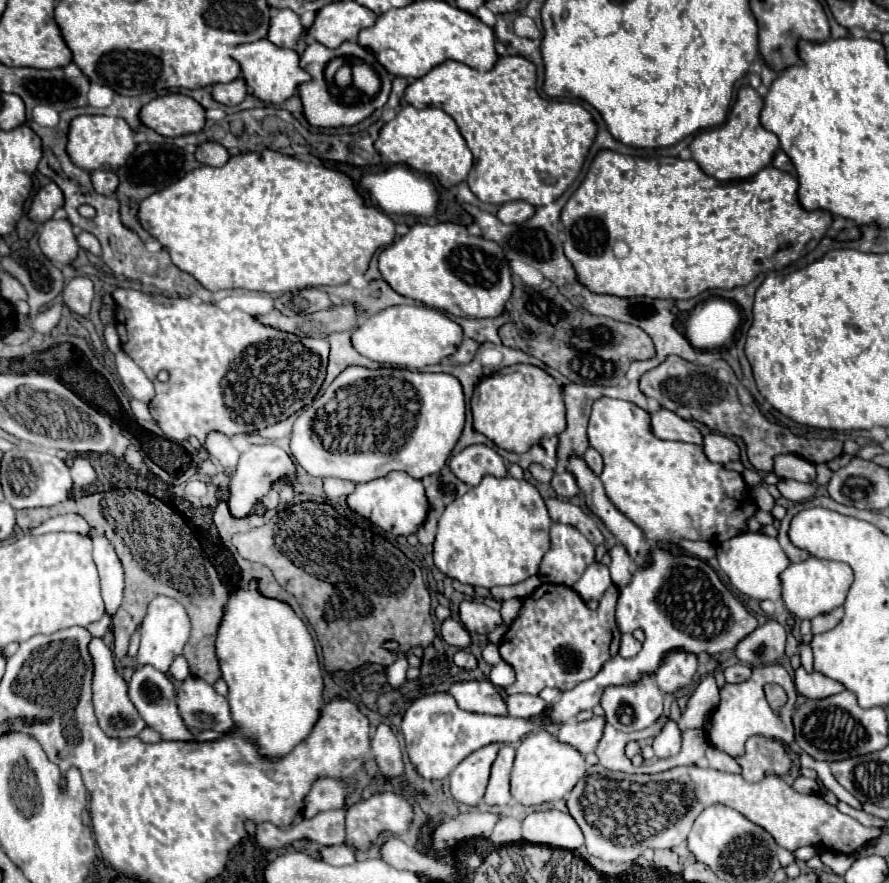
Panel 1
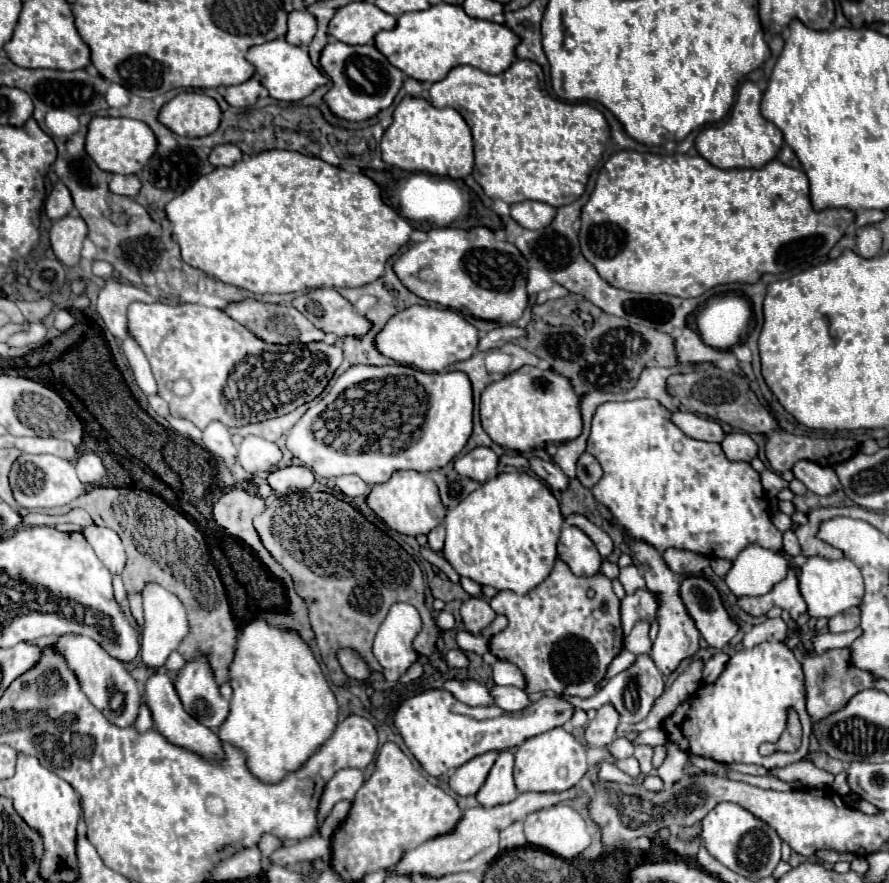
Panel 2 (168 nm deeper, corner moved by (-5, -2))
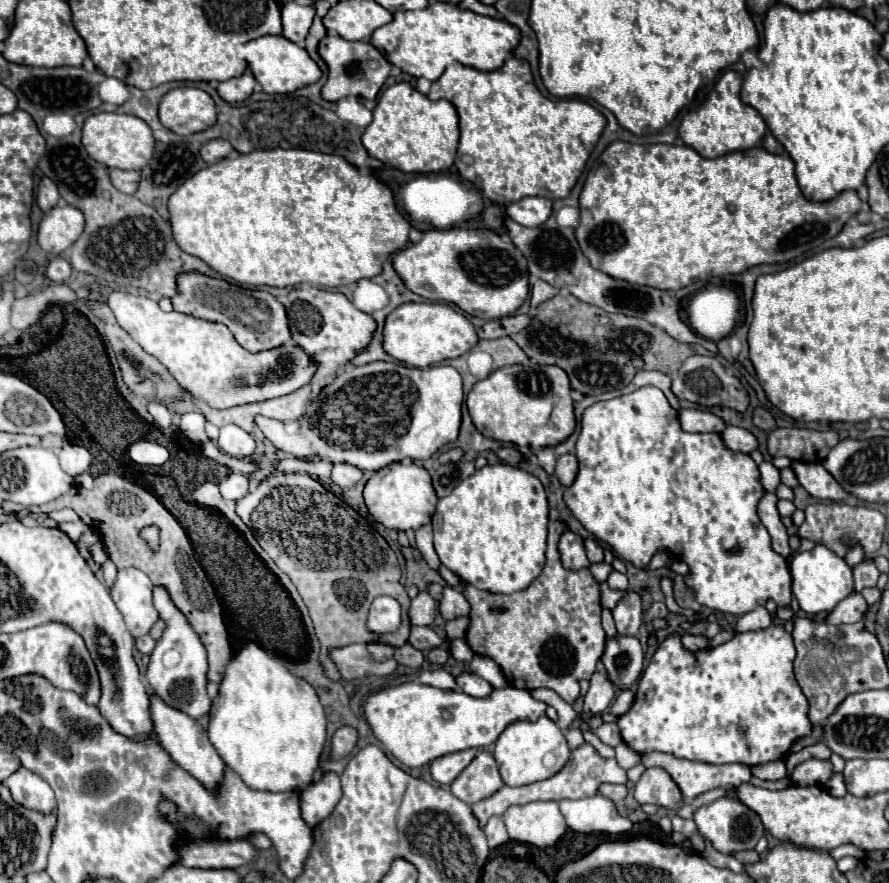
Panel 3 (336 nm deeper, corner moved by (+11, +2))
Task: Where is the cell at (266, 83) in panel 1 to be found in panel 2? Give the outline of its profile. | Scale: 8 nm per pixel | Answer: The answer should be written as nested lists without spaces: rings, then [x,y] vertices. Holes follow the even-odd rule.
[[[284,38],[278,40],[270,40],[266,44],[260,46],[252,46],[246,52],[246,60],[250,64],[254,64],[256,74],[260,78],[260,84],[268,90],[268,94],[274,100],[282,100],[282,102],[296,102],[306,98],[308,94],[312,94],[318,86],[324,86],[328,82],[328,78],[312,66],[310,56],[304,48],[298,46],[290,46]]]

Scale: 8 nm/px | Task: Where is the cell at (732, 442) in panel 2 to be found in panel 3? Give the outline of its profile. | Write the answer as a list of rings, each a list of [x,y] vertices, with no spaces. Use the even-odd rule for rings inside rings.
[[[726,426],[726,430],[722,432],[722,440],[726,444],[726,448],[734,450],[734,452],[752,452],[758,448],[758,440],[750,430],[738,428],[738,426]]]

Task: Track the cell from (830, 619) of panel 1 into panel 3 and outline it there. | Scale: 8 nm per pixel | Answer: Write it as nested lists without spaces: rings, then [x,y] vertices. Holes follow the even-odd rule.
[[[852,594],[848,598],[844,598],[828,616],[826,622],[830,624],[854,624],[864,620],[868,610],[866,600],[862,598],[862,594]]]

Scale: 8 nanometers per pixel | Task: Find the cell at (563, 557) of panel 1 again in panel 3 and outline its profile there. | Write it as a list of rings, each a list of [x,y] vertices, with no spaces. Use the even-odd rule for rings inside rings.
[[[564,532],[558,544],[560,556],[562,556],[562,564],[570,570],[580,570],[590,566],[586,554],[584,554],[584,540],[574,534],[574,532]]]

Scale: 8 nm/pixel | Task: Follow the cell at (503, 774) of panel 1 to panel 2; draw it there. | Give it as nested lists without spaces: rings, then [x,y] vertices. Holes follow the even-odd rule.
[[[510,750],[500,752],[484,786],[476,794],[476,800],[482,806],[490,808],[490,806],[498,806],[498,804],[508,804],[508,802],[512,802],[512,798],[518,796],[514,778],[512,778],[512,768],[514,768],[514,754]]]

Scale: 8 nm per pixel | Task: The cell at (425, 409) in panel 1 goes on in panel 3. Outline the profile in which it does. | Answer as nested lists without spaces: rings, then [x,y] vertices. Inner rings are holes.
[[[372,362],[356,366],[338,374],[326,388],[322,388],[308,404],[308,412],[300,418],[298,432],[286,432],[284,424],[264,416],[256,416],[256,426],[264,436],[280,450],[294,454],[296,458],[308,458],[320,454],[330,462],[348,462],[360,470],[380,470],[402,458],[426,460],[442,446],[456,442],[462,424],[462,376],[452,366],[430,366],[430,368],[408,368],[394,362]]]

